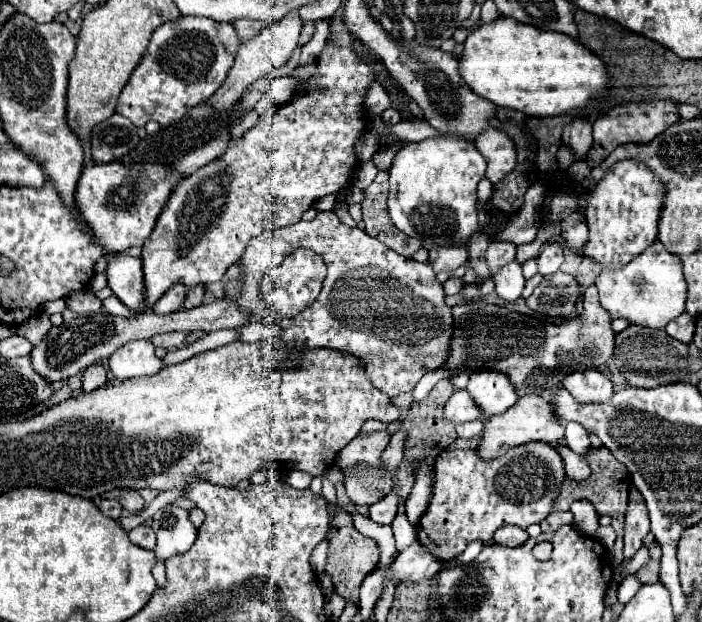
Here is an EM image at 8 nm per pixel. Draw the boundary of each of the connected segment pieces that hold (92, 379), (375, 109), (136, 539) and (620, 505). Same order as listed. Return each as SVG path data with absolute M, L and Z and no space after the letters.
M90 365L90 367L82 373L82 387L84 387L86 393L102 387L106 381L108 381L108 377L106 377L106 371L104 371L102 365Z
M374 81L368 89L366 89L366 99L364 99L364 107L368 113L374 113L374 115L380 115L384 109L390 107L390 99L388 99L388 93L384 91L384 87Z
M138 525L136 529L132 529L128 533L128 537L134 545L144 547L144 549L154 549L154 545L156 545L156 535L154 535L152 527L148 527L148 525Z
M590 447L586 455L582 455L588 465L590 465L590 477L584 481L572 481L572 479L564 479L560 485L560 495L554 501L554 509L570 509L570 505L578 499L588 499L590 503L594 503L596 511L600 515L610 515L612 517L612 527L616 531L616 543L612 547L612 563L620 565L622 563L622 525L624 525L624 513L626 513L626 505L628 505L628 491L632 485L632 477L630 471L626 469L626 465L622 465L606 447Z

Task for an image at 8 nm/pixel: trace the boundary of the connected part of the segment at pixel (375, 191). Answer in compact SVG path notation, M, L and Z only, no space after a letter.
M378 171L376 179L372 185L364 191L364 201L362 201L362 211L364 211L364 231L388 245L390 249L402 253L404 257L412 257L420 247L422 241L416 237L410 237L402 233L398 227L394 227L386 203L388 203L388 173Z

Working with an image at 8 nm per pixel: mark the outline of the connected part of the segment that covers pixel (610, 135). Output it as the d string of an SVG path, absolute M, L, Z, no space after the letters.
M668 99L666 101L642 101L642 103L618 105L594 123L594 145L586 157L586 163L590 167L600 165L600 161L604 161L612 153L612 149L622 143L642 143L642 145L650 143L654 137L658 137L658 133L666 131L668 127L672 127L680 119L682 117L678 113L678 103L668 101Z

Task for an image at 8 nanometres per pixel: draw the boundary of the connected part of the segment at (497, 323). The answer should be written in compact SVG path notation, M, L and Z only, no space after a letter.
M590 285L584 293L584 315L566 319L560 325L552 325L548 319L522 315L484 301L454 305L452 317L454 327L448 355L450 359L440 367L446 371L446 379L472 375L476 371L498 371L510 379L518 397L540 395L544 399L552 399L552 395L562 389L562 381L570 369L588 367L592 363L598 365L600 347L604 365L614 351L616 333L610 327L612 317L606 313L606 309L602 309L596 285Z

